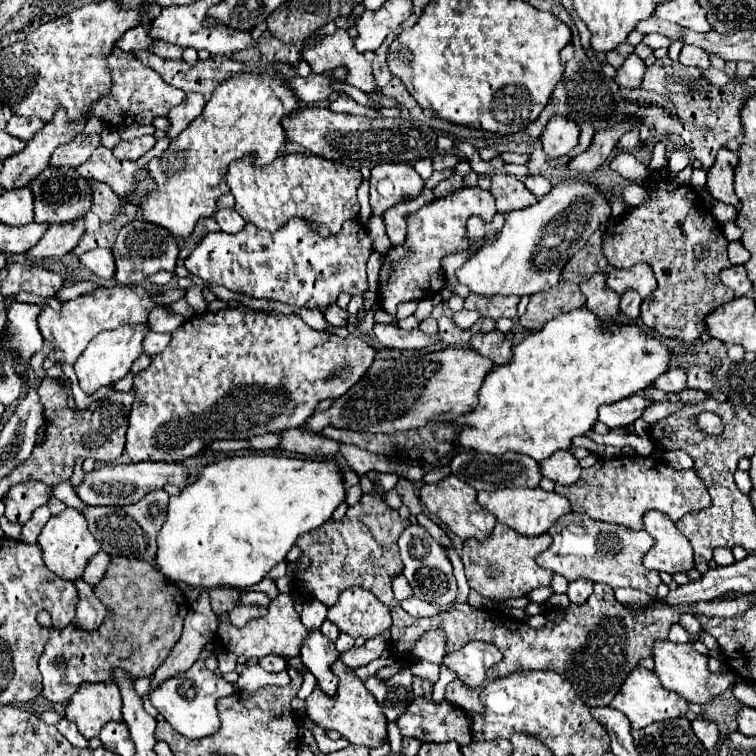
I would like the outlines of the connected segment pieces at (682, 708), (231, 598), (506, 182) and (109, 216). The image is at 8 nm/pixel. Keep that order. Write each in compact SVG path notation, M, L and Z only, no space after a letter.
M636 666L626 682L622 684L622 690L618 692L618 696L614 698L614 702L610 702L610 708L616 708L620 712L624 712L632 724L634 730L646 728L658 720L670 720L670 718L678 718L678 716L686 716L688 712L688 702L682 702L682 698L678 698L678 694L670 694L662 682L658 680L658 676L642 666Z
M218 588L218 590L208 590L208 594L210 594L212 610L216 615L219 614L221 616L239 605L240 594L236 590Z
M500 172L494 174L490 182L490 194L496 200L496 210L500 214L510 214L512 210L522 210L536 204L536 196L530 190L526 190L526 186L516 176Z
M102 182L94 184L94 206L92 212L100 218L100 222L112 222L120 212L120 196Z

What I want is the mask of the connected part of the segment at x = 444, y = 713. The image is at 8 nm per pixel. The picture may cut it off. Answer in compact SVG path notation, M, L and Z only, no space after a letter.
M414 678L412 688L414 688L414 700L406 708L406 712L400 714L398 720L396 720L398 726L400 726L402 736L414 736L422 742L450 742L450 740L454 740L462 746L472 742L472 738L474 738L472 736L472 726L470 726L470 718L466 716L464 708L460 708L458 704L452 704L448 700L442 700L440 704L436 704L432 700L434 684L422 680L422 678Z

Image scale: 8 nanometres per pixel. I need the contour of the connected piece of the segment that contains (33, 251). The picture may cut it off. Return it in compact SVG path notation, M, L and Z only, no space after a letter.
M84 220L70 222L70 226L52 226L46 230L40 242L34 248L30 248L26 254L30 258L60 258L72 252L82 234L84 234Z

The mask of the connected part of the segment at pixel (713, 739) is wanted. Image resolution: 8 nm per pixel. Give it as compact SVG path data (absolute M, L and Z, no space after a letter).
M696 718L692 722L692 730L698 736L698 740L704 744L706 750L714 750L716 748L716 744L720 740L720 730L718 730L718 726L714 722L704 720L704 718Z

